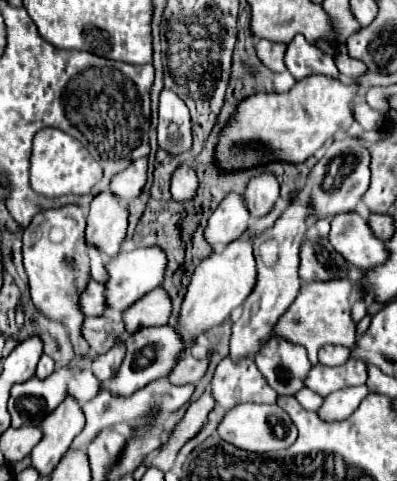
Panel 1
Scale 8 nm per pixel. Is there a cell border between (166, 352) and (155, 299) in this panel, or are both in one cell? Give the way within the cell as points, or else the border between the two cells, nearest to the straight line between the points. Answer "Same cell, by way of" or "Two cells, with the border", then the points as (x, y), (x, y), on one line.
Two cells, with the border (125, 333), (135, 334), (139, 329), (145, 327), (165, 326), (170, 323)

